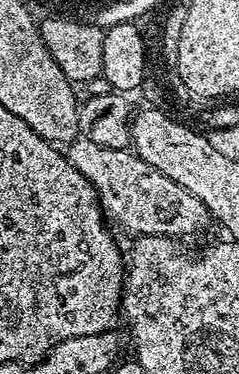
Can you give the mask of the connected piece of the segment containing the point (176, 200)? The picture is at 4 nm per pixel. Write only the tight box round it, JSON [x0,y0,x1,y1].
[65,136,209,240]

